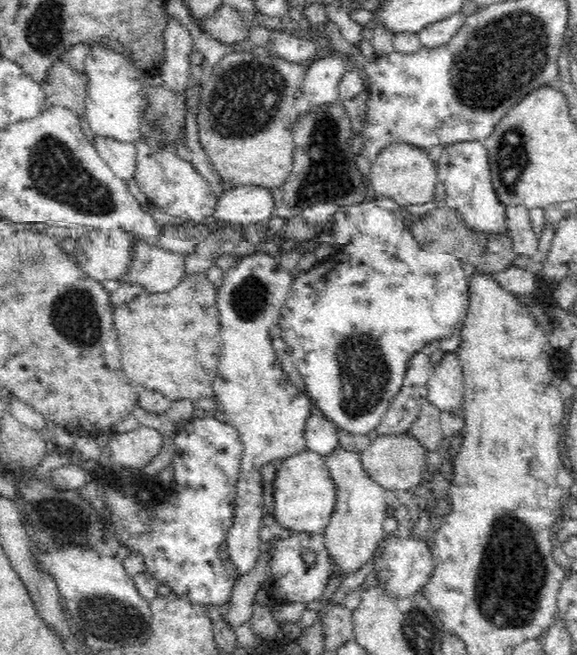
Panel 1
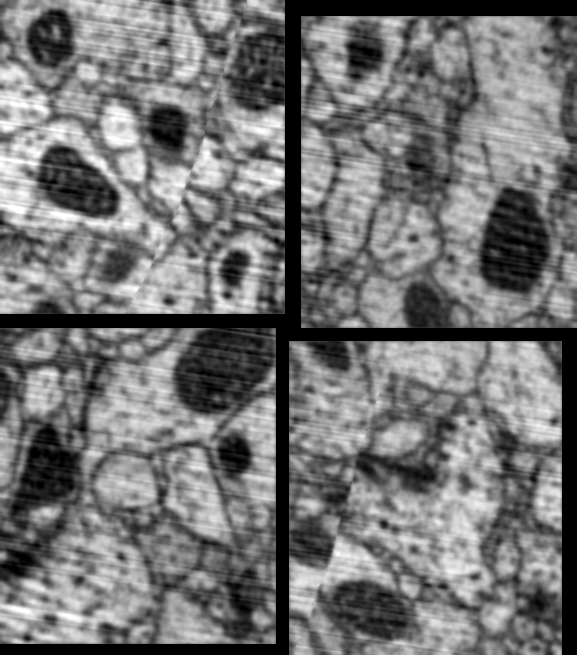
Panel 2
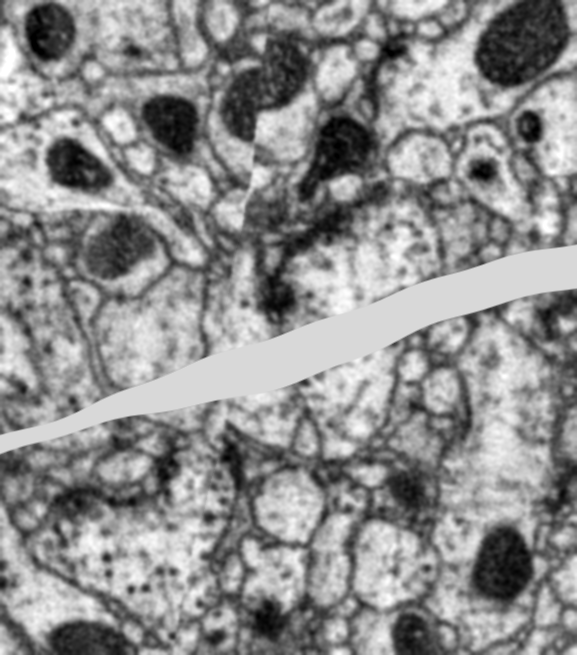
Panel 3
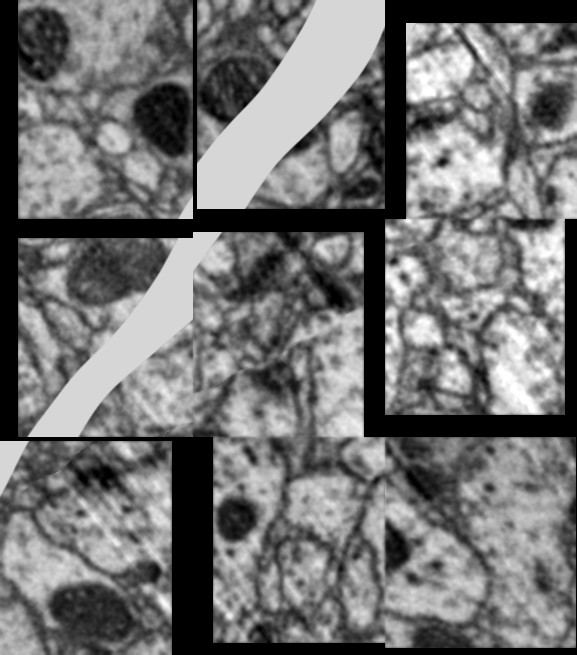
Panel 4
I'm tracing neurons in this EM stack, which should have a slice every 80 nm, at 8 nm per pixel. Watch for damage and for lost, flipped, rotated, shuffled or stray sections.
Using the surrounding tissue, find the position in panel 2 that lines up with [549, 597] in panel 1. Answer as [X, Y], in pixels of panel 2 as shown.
[551, 267]

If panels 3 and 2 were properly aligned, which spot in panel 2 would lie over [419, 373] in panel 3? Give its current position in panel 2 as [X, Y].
[430, 37]

